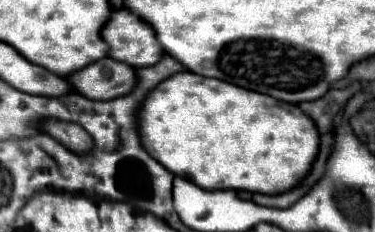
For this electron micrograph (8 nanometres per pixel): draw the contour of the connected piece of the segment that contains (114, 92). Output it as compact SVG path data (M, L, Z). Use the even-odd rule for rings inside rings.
M102 58L74 72L68 80L76 92L90 100L112 100L134 90L138 76L136 70L130 68L128 64Z

